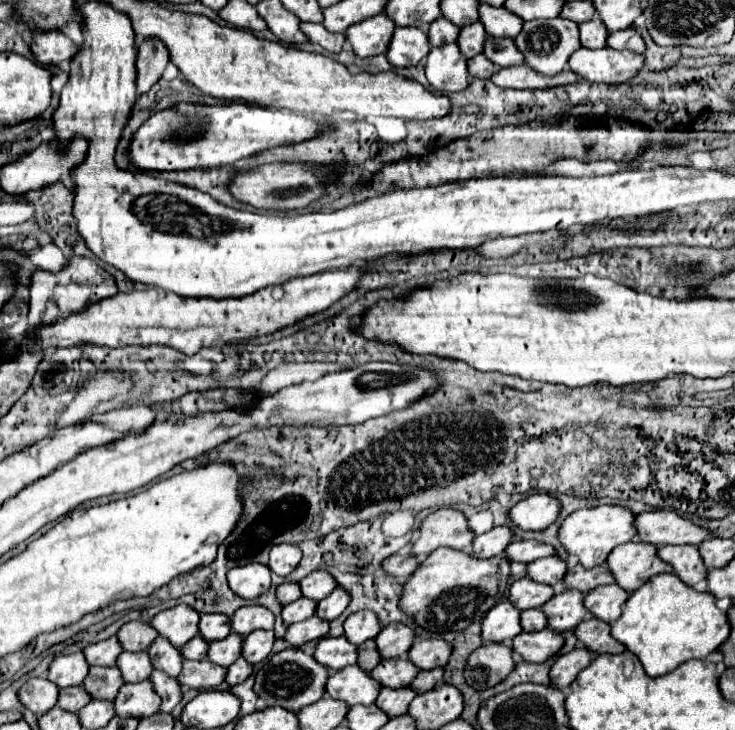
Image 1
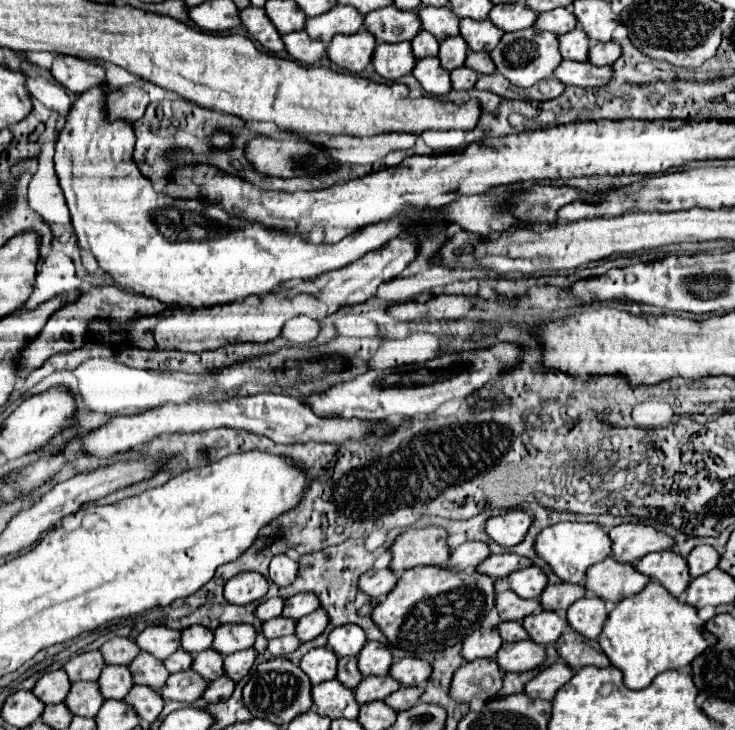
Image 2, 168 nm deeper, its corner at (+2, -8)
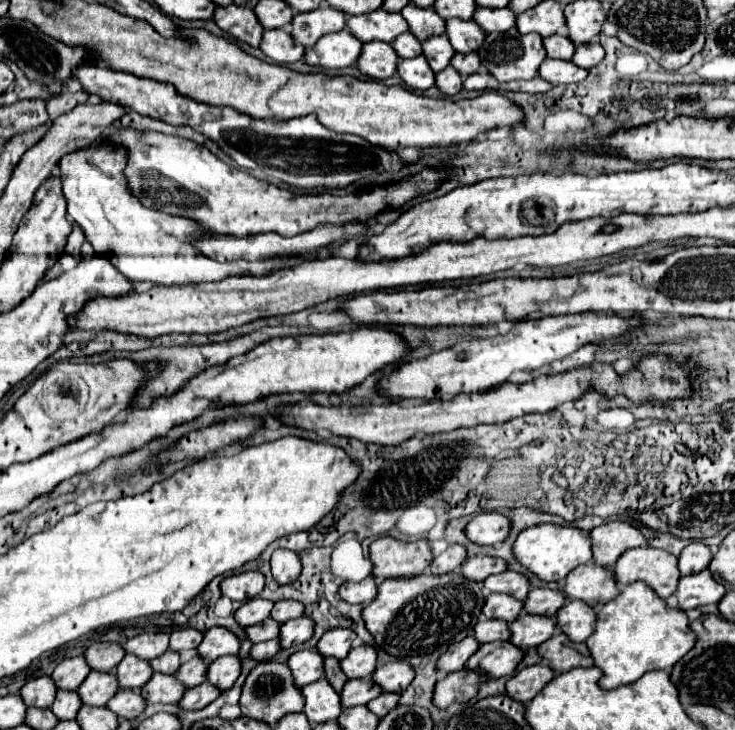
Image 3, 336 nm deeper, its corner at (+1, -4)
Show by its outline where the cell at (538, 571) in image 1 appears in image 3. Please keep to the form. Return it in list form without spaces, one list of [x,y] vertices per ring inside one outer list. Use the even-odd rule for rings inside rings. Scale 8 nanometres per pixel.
[[[505,570],[501,574],[489,576],[485,580],[485,588],[491,592],[503,592],[503,594],[511,594],[517,600],[525,600],[525,596],[529,594],[529,578],[521,572],[513,572],[513,570]]]

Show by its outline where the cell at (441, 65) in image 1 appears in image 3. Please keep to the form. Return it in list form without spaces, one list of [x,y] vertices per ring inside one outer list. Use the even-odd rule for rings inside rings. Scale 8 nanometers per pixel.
[[[425,56],[399,60],[397,74],[405,80],[407,86],[417,88],[417,90],[427,90],[435,86],[435,74],[431,72],[429,64],[425,64]]]

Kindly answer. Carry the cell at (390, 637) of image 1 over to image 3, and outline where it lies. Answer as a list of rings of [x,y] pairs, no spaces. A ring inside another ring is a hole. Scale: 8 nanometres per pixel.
[[[359,644],[351,648],[345,660],[341,660],[341,670],[347,678],[369,678],[377,668],[377,652],[373,646]]]

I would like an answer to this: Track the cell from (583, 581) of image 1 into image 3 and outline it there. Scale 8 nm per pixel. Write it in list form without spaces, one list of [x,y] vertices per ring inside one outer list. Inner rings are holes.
[[[531,588],[527,600],[525,600],[525,610],[529,614],[543,614],[543,616],[555,616],[557,610],[565,604],[565,596],[561,596],[561,590],[551,590],[551,588]]]

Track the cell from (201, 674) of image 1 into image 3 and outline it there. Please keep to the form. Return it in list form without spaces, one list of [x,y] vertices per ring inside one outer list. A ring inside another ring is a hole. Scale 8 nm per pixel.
[[[155,674],[139,692],[149,704],[177,704],[185,694],[185,688],[177,684],[177,676],[173,674]]]

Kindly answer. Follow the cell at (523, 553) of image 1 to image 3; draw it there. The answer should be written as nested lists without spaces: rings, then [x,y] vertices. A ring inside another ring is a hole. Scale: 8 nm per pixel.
[[[473,556],[467,558],[465,564],[461,566],[461,574],[469,580],[485,580],[493,574],[501,574],[507,570],[507,562],[503,558],[493,558],[493,556]]]

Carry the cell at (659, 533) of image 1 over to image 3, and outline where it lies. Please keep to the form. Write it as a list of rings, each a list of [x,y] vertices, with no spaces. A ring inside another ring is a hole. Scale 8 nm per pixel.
[[[605,522],[591,530],[593,542],[593,560],[601,566],[613,566],[615,560],[627,552],[629,548],[647,546],[647,538],[641,534],[639,528],[627,522]]]

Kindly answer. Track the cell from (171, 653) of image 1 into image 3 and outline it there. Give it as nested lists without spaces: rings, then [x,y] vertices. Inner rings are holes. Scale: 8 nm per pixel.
[[[127,654],[117,666],[117,680],[121,688],[139,690],[151,680],[151,676],[153,676],[153,670],[149,668],[149,662],[133,654]]]

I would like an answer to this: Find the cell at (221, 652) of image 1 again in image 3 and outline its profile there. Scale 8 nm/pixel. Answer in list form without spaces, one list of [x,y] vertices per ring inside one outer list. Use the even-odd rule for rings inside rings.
[[[193,656],[189,662],[185,662],[179,672],[177,678],[187,686],[199,686],[201,682],[205,682],[205,668],[209,668],[209,664],[205,664],[205,660],[201,660],[201,656]]]

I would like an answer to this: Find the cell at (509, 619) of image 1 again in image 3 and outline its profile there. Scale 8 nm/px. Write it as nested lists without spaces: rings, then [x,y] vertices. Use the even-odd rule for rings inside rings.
[[[469,636],[467,644],[469,644],[469,648],[465,648],[465,640],[461,640],[457,644],[451,644],[443,652],[443,656],[437,662],[439,674],[449,674],[449,672],[457,672],[457,670],[465,668],[469,656],[473,656],[473,652],[477,652],[477,648],[479,648],[479,642],[475,640],[475,636]]]

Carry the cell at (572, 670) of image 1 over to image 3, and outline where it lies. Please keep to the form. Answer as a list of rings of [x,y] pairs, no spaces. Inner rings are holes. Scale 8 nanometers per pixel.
[[[535,664],[529,668],[523,668],[507,682],[507,694],[517,702],[531,702],[551,680],[555,678],[555,672],[547,664]]]

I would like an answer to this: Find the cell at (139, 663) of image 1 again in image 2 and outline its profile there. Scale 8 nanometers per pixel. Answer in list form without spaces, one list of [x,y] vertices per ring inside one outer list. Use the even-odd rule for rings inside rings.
[[[104,666],[96,682],[104,700],[122,700],[132,688],[132,676],[128,672],[128,666]]]

